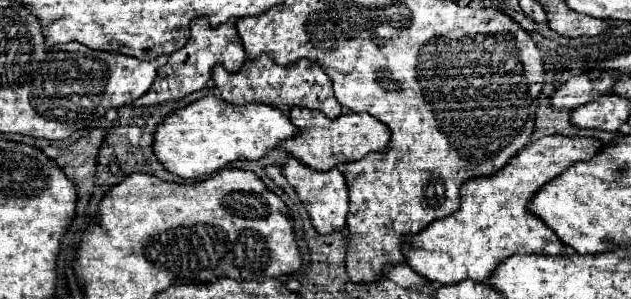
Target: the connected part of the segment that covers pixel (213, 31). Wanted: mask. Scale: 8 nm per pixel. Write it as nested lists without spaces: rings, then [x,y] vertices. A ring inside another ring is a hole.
[[[198,18],[190,24],[192,34],[188,38],[188,44],[184,48],[180,48],[178,52],[170,54],[168,62],[158,70],[158,76],[150,88],[150,92],[146,92],[146,96],[136,100],[136,106],[152,106],[152,104],[160,104],[160,102],[168,102],[168,100],[180,100],[196,90],[202,90],[204,84],[210,80],[212,76],[212,68],[216,64],[222,64],[230,74],[236,74],[242,64],[246,62],[246,54],[242,48],[242,42],[238,38],[238,32],[234,28],[232,22],[220,24],[218,28],[212,28],[208,24],[208,20]]]

